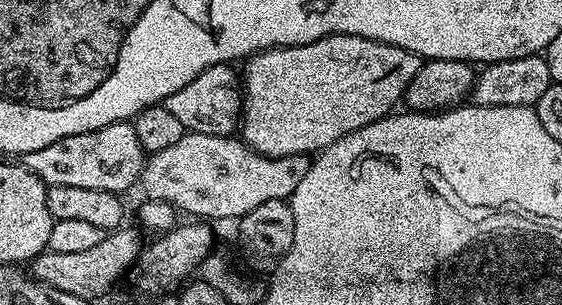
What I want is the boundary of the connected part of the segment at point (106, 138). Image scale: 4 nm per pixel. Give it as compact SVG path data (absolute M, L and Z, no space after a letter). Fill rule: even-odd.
M116 121L107 127L99 127L99 131L83 131L83 135L67 135L67 139L59 139L55 143L47 143L47 147L39 147L39 151L20 154L20 164L27 171L35 174L47 187L91 187L99 191L111 191L125 195L129 188L136 186L141 180L141 168L145 166L147 154L139 143L139 135L135 135L135 127L129 121Z

